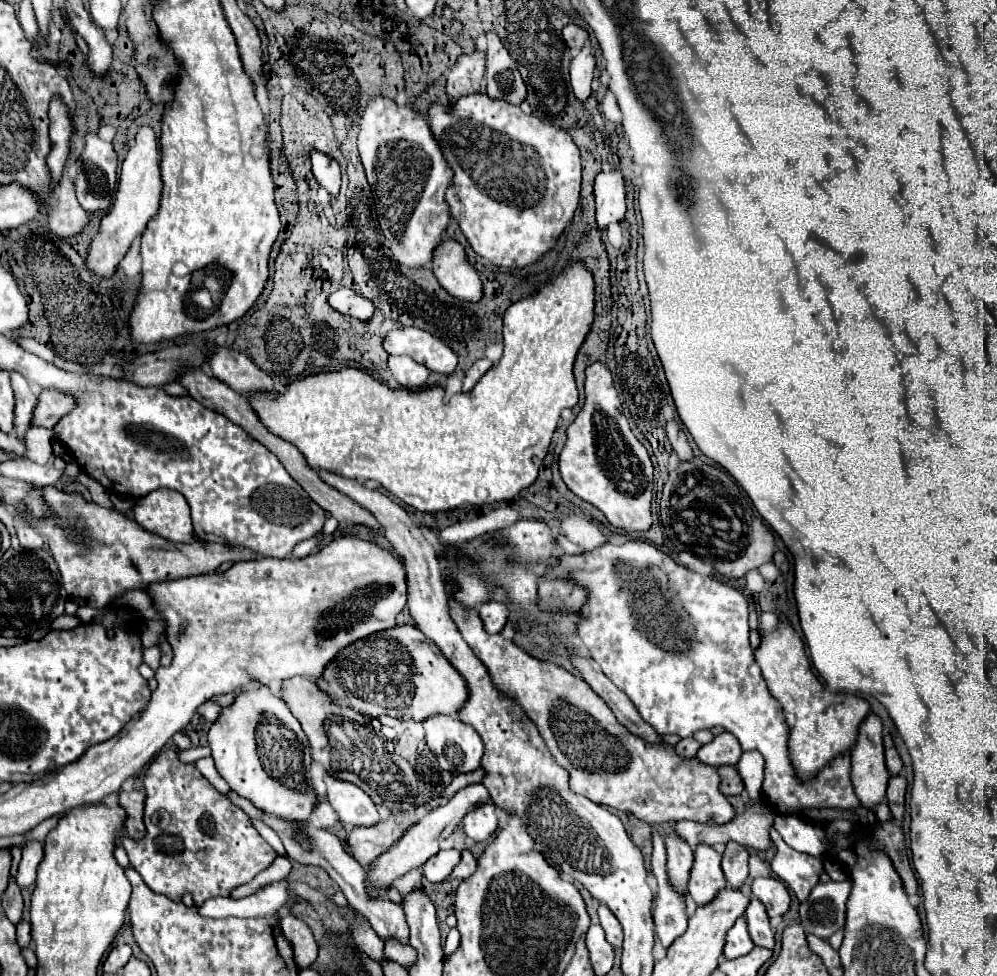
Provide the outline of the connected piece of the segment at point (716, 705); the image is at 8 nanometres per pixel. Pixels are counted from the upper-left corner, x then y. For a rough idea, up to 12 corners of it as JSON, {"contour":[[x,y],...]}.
{"contour":[[643,540],[561,554],[577,634],[659,734],[723,726],[779,814],[859,806],[799,782],[749,602]]}

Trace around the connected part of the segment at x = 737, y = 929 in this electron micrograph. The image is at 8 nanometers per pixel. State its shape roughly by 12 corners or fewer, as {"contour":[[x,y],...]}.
{"contour":[[745,916],[727,932],[723,954],[749,954],[755,944],[747,932]]}

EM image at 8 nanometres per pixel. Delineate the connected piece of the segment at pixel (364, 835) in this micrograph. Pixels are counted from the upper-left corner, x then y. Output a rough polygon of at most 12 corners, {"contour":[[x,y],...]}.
{"contour":[[417,808],[391,814],[347,840],[369,866],[417,822]]}

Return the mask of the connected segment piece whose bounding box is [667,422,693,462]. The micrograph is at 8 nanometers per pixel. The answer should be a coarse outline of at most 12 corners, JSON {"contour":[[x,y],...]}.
{"contour":[[667,422],[667,438],[681,462],[693,460],[687,436]]}

